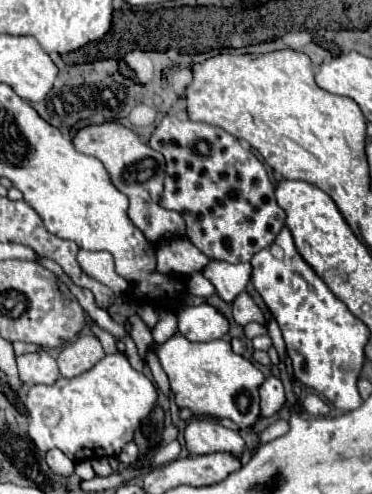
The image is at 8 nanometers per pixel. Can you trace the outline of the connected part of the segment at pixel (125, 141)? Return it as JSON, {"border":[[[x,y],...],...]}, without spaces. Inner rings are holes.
{"border":[[[105,122],[99,126],[87,126],[77,132],[73,138],[73,146],[89,156],[95,156],[103,162],[107,172],[111,174],[113,184],[129,196],[129,218],[133,224],[147,236],[151,242],[159,242],[161,238],[171,236],[183,236],[185,234],[185,220],[179,212],[165,210],[159,200],[163,192],[163,180],[165,180],[165,158],[161,152],[153,150],[149,144],[143,144],[135,132],[125,128],[119,122]]]}

